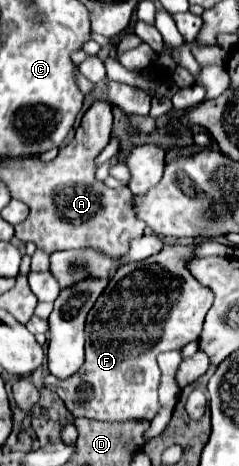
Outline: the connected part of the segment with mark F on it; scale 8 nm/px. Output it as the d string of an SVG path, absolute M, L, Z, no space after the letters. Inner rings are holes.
M165 245L157 255L151 255L151 257L147 257L145 261L127 261L127 263L123 263L117 271L115 271L115 275L111 277L111 281L109 281L109 285L107 285L107 289L105 289L105 293L101 293L101 297L97 299L97 303L93 305L93 309L89 311L89 317L87 317L87 325L85 325L85 331L87 331L87 345L85 345L85 363L79 367L79 371L73 375L73 377L69 377L69 389L65 391L65 395L63 395L63 401L67 401L67 407L71 409L71 413L73 413L73 417L87 417L87 419L99 419L99 421L153 421L155 419L155 415L159 413L159 397L157 397L157 385L159 385L159 377L161 377L161 369L159 369L159 365L157 365L157 355L159 353L163 353L163 351L173 351L173 349L177 349L177 351L181 351L189 341L197 341L199 339L199 335L201 335L201 329L203 329L203 321L205 321L205 315L207 315L207 311L209 311L209 307L211 307L211 303L213 303L213 293L207 289L207 287L203 287L193 275L191 275L191 271L187 269L187 261L183 261L183 257L185 257L185 245ZM155 285L157 287L165 287L165 289L173 289L173 297L171 299L167 299L165 295L163 295L163 291L161 293L157 293L157 289L155 289ZM169 301L169 305L167 305L167 309L165 309L165 313L163 313L163 309L161 309L161 305L163 303L167 303ZM155 307L157 307L157 311L161 309L161 319L157 317L155 319Z

